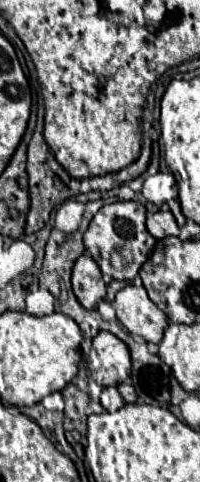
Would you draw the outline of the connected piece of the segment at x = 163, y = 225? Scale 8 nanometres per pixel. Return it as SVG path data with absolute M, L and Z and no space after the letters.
M162 208L156 214L150 214L146 220L146 228L158 240L166 236L178 236L178 224L168 208Z

